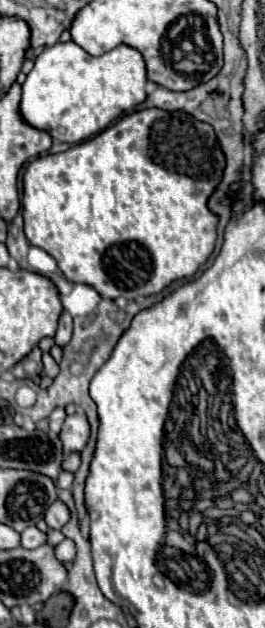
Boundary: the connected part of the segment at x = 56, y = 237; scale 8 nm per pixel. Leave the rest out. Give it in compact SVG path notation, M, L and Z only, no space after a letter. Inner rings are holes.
M160 108L136 110L136 112L120 118L116 124L108 126L104 132L96 134L94 138L90 138L90 140L86 140L86 142L66 150L66 152L40 156L26 166L26 172L22 176L22 182L24 182L24 192L22 192L24 194L24 198L22 198L24 234L32 246L46 250L58 262L58 268L64 272L64 276L70 282L88 284L88 286L96 288L96 292L102 298L114 300L118 296L124 296L128 300L134 300L138 296L152 296L152 294L158 294L160 290L164 290L174 280L190 278L212 254L214 242L216 242L218 216L214 212L210 212L208 198L218 188L222 174L224 174L224 168L226 168L226 156L220 148L220 142L218 142L214 128L208 122L196 120L194 116L180 112L180 110L176 110L176 112L168 112L168 110L160 110Z

